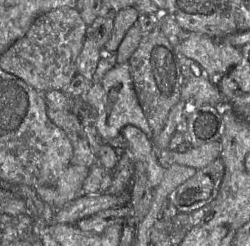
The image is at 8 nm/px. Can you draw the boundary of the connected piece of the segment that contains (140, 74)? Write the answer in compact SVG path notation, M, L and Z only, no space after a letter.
M160 28L142 36L129 59L130 73L139 104L152 130L153 137L162 131L168 114L180 99L180 66L175 50Z

